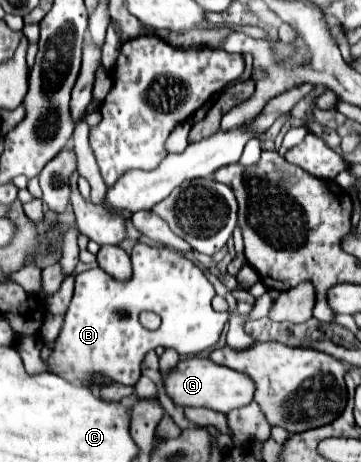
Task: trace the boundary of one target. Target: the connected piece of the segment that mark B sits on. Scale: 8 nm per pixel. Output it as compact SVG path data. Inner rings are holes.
M140 241L134 245L130 259L132 277L128 281L118 281L100 267L76 275L74 297L48 363L40 359L40 341L28 337L16 347L28 373L54 371L70 383L86 387L92 387L92 377L100 373L122 385L134 385L148 351L164 347L176 349L180 357L196 357L218 343L230 315L212 309L214 287L190 259L174 249L152 247ZM142 311L158 313L162 325L156 331L144 329L138 321Z

